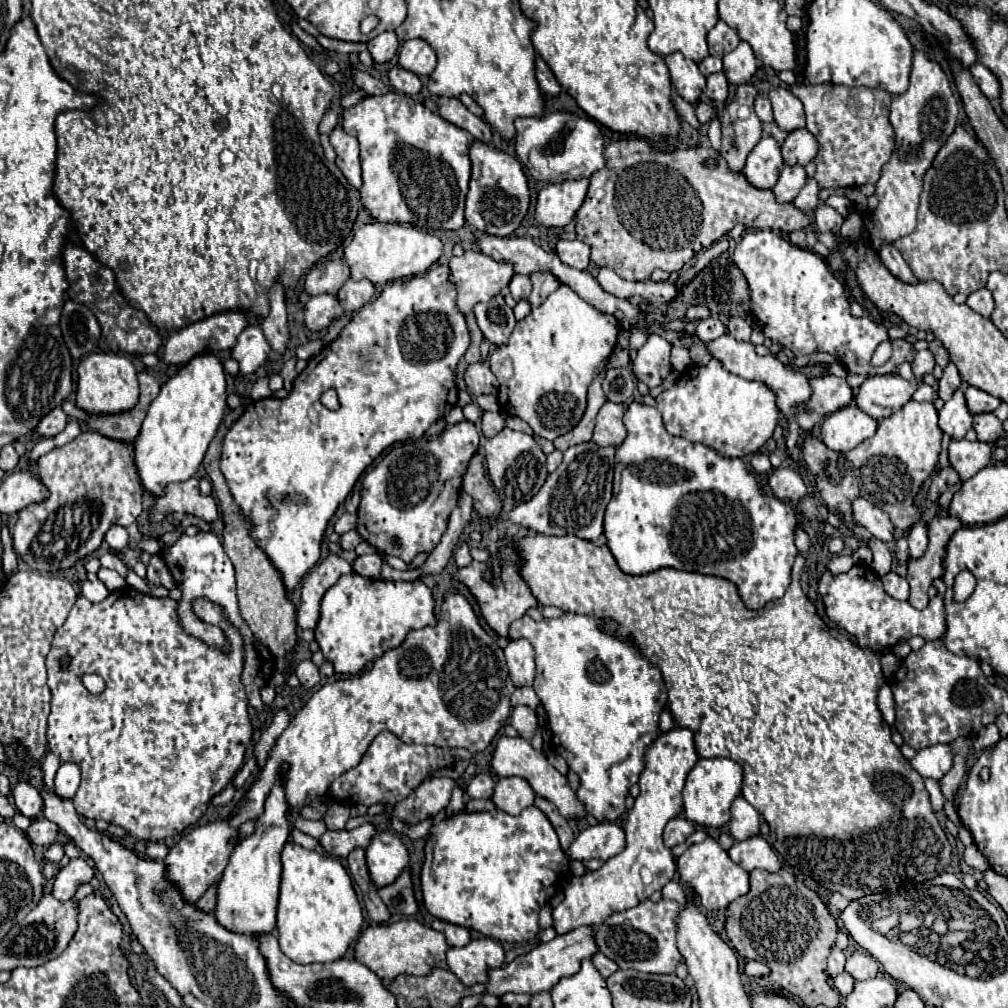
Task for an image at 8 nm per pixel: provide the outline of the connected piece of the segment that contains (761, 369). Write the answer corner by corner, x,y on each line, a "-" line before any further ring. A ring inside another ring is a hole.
724,334
712,342
706,342
710,354
714,358
718,358
726,370
730,370
732,374
738,374
746,380
760,380
764,382
778,398
778,408
780,412
784,414
786,418
786,424
788,424
788,432
786,436
787,448
794,448
798,443
798,432
800,432
800,426
796,422
796,408
804,402
808,402
808,398
812,396
812,388
810,388
810,382
808,382
808,376
802,374
800,370
796,368
788,368
784,366
778,358
774,356
758,356
754,346
752,344
746,344
746,342
736,342
730,334

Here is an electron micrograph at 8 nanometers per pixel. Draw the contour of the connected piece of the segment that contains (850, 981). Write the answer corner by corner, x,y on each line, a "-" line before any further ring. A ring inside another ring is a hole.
842,972
840,976
834,978
834,986
836,986
836,990
840,992
840,996
846,996
846,994
852,990
852,986
854,986
854,978
848,976
846,972

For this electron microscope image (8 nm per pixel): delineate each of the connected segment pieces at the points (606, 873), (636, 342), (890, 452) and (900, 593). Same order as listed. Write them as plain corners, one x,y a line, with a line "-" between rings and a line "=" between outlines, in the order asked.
674,728
666,734
660,734
654,744
648,748
646,752
646,768
640,774
640,794
634,802
634,808
628,812
626,824
624,824
624,832
626,832
626,848
612,856
610,860
604,862
604,866
600,870
594,872
586,872
580,878
572,878
568,882
568,886
564,888
564,900
552,910
552,918
554,918
554,930
556,934
568,934
572,932
572,928
580,928
580,926
596,926
602,924
608,916
612,916
612,912
624,912
624,908
632,908
636,904
640,904
640,900
646,900
652,896
652,892
662,890
662,886
666,886
674,874
676,874
676,860
672,856
672,852
664,846
664,826
666,822
670,822
672,818
682,814
682,790
684,790
684,782
688,772
696,766
698,762
698,754
694,748
694,738
692,732
686,728
=
632,326
630,332
632,332
632,334
630,334
630,348
632,348
632,350
638,350
638,348
646,342
646,336
648,336
648,334
646,334
640,326
=
910,400
900,412
884,418
872,436
858,448
848,452
834,452
816,436
808,436
802,446
802,456
808,470
818,478
818,490
828,508
840,512
844,522
860,538
860,526
850,516
850,504
854,498
866,498
880,506
892,520
898,532
908,532
914,522
920,520
922,512
916,512
914,498
922,484
934,474
940,456
942,430
938,426
938,412
932,402
=
890,572
890,574
882,576
882,584
884,584
884,590
892,598
896,598
896,600
908,600
910,590
908,590
908,582
902,576
896,576
894,572

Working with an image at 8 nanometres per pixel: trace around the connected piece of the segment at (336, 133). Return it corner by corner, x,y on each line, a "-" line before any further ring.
336,126
330,134
330,142
338,154
336,158
336,164
338,168
342,170
342,174
346,176
346,180
356,188
360,190
360,184
362,184
362,178
360,178
360,160
358,160
358,154
360,154
360,148
358,148
358,140
350,134
346,134
342,130
342,126

